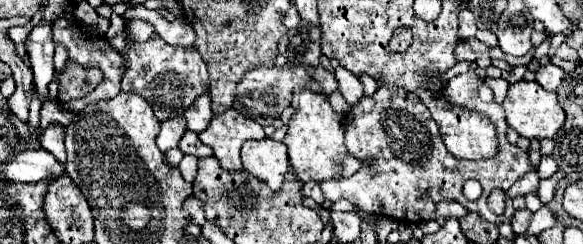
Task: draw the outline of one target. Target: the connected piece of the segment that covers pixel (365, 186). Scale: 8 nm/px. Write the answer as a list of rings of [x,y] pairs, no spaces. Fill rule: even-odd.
[[[468,71],[464,75],[450,79],[446,83],[446,89],[442,89],[442,97],[446,97],[450,103],[458,107],[480,111],[496,123],[496,133],[498,133],[496,157],[486,161],[469,161],[450,155],[444,141],[440,139],[438,125],[430,117],[430,111],[414,93],[408,93],[402,87],[394,87],[394,89],[380,87],[374,93],[374,97],[364,97],[346,115],[348,123],[346,123],[344,143],[356,159],[360,161],[372,159],[374,161],[372,167],[362,167],[352,177],[346,177],[346,179],[338,177],[330,181],[322,181],[320,189],[324,197],[328,201],[346,199],[354,207],[370,215],[388,215],[406,225],[434,219],[434,207],[444,199],[458,201],[468,211],[478,211],[490,223],[496,223],[496,225],[510,223],[514,215],[514,207],[506,207],[502,215],[496,215],[488,209],[488,195],[494,189],[508,191],[524,173],[534,171],[534,167],[530,165],[526,151],[506,141],[508,125],[504,121],[502,105],[482,103],[478,97],[478,87],[480,87],[480,79],[474,75],[474,71]],[[468,179],[476,179],[482,185],[482,197],[478,201],[468,201],[462,195],[462,185]]]

